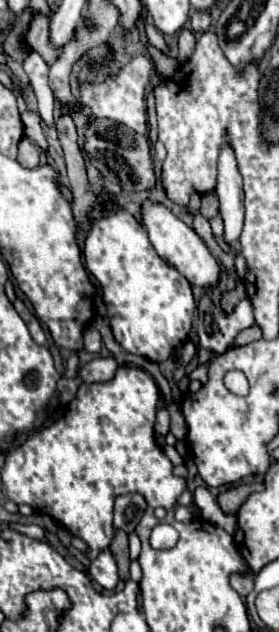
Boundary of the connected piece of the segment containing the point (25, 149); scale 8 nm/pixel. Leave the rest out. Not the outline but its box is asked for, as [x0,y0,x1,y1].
[18,137,40,169]

